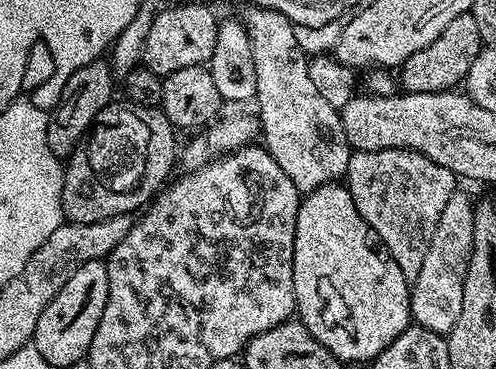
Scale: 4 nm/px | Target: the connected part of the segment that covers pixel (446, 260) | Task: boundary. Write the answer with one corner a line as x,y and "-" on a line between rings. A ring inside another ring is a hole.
456,190
445,204
432,244
424,256
423,267
414,283
411,283
410,313
411,319
419,326
428,328
437,334
447,335
455,326
463,304
464,277
471,262
474,205
462,190

